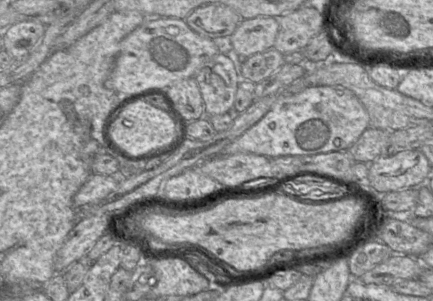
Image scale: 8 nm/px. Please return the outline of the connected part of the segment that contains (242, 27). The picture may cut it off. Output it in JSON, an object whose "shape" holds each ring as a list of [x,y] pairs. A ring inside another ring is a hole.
{"shape":[[[276,17],[242,20],[230,36],[235,57],[246,59],[256,53],[274,48],[278,30]]]}

